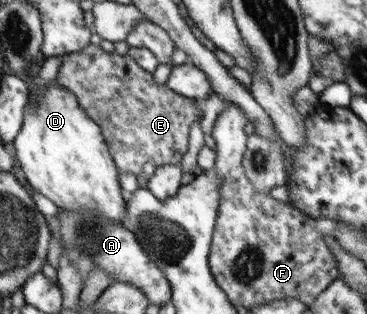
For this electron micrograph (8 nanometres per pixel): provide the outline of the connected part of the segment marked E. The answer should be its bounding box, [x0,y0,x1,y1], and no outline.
[56,44,205,176]

